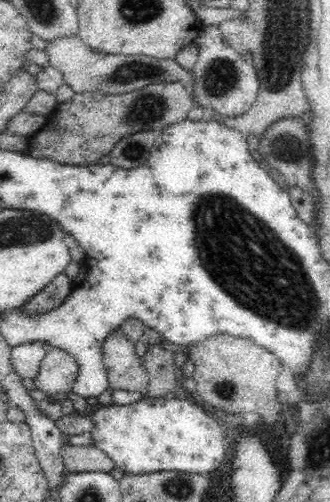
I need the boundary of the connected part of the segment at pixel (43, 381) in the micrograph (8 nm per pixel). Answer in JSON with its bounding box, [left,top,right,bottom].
[33,348,77,398]

